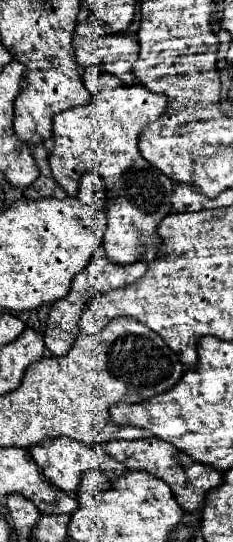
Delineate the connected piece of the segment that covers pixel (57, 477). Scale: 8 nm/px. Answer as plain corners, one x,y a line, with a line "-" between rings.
58,437
58,441
46,441
44,445
34,445
30,449
30,453
32,453
34,461
38,463
38,467
42,469
44,477
52,485
56,485
56,487
60,487
60,489
64,489
68,493
76,493
80,489
84,473
88,473
92,469
100,469
102,473
116,473
116,471
124,473
126,471
126,465
122,465
120,461
116,461
114,457
104,453
102,449
92,447
92,445
82,445
82,443
72,441
68,437
64,437
64,439

